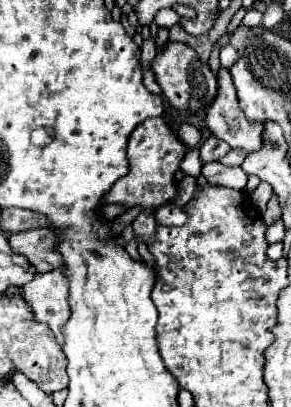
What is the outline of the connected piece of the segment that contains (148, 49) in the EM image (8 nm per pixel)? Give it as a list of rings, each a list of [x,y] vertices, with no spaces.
[[[148,38],[142,44],[142,68],[152,68],[154,56],[156,56],[156,42],[154,42],[154,38]]]

